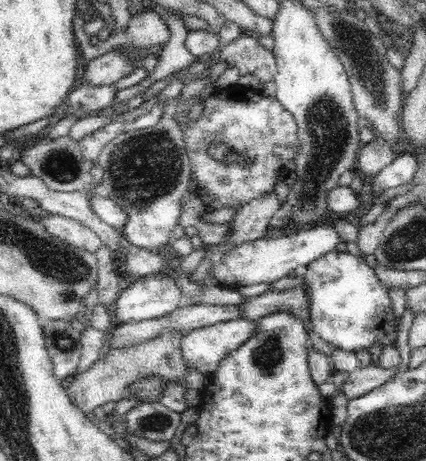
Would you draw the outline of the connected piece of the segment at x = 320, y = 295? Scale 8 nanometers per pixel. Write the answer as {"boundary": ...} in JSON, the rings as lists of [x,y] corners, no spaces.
{"boundary":[[[333,250],[313,260],[303,271],[309,298],[309,323],[321,339],[333,348],[355,353],[362,349],[369,351],[375,343],[383,344],[384,349],[396,345],[397,322],[391,297],[365,258]]]}

